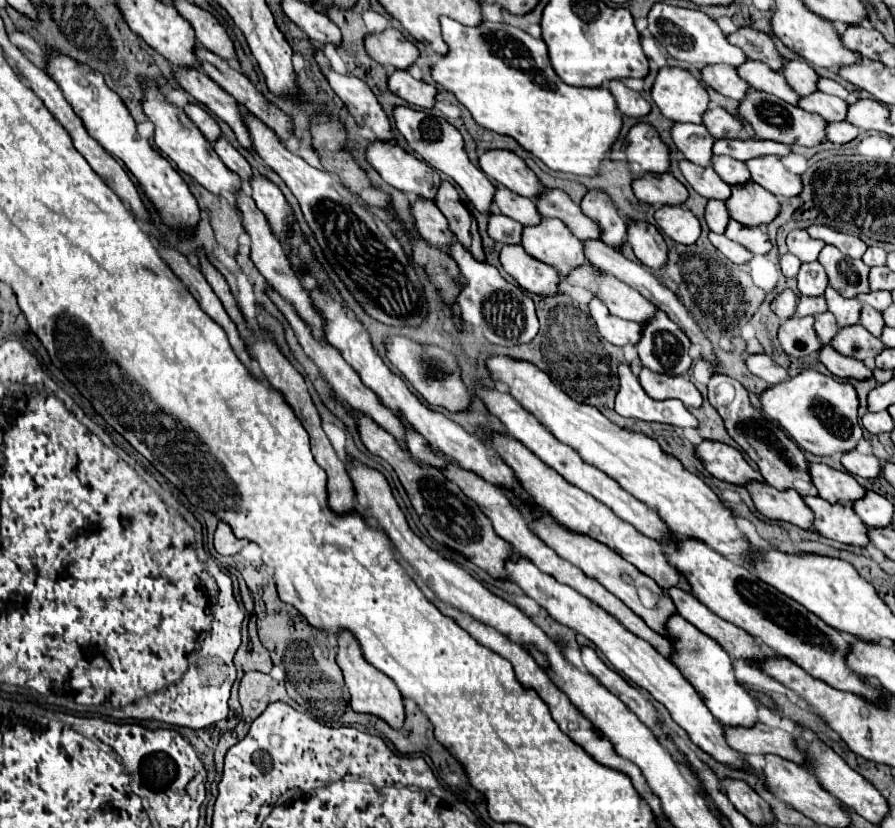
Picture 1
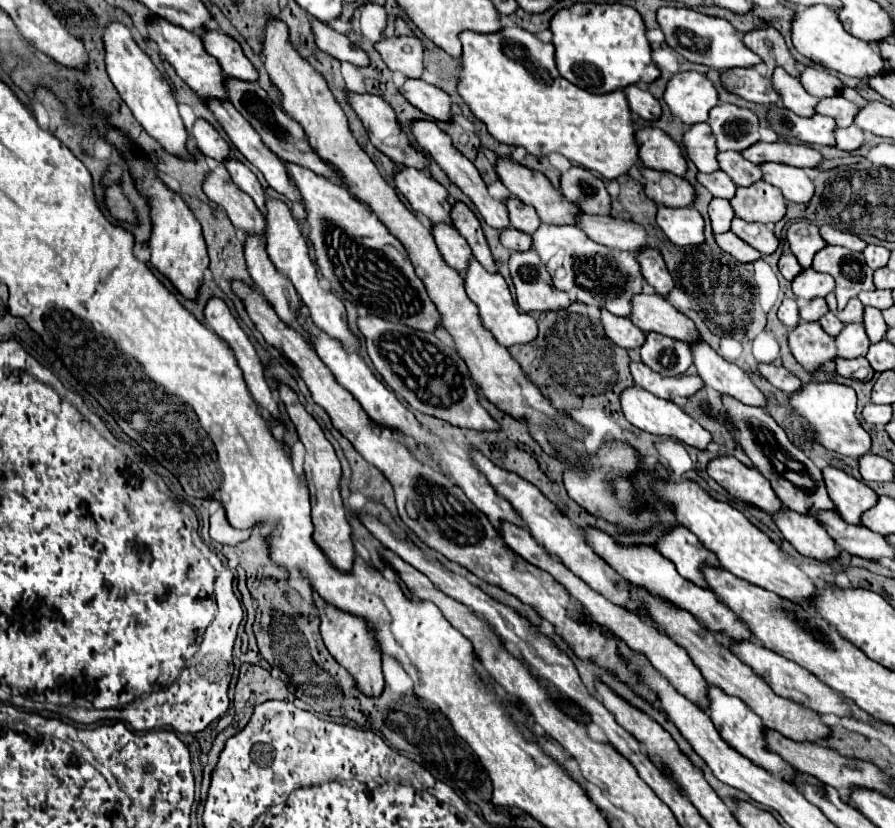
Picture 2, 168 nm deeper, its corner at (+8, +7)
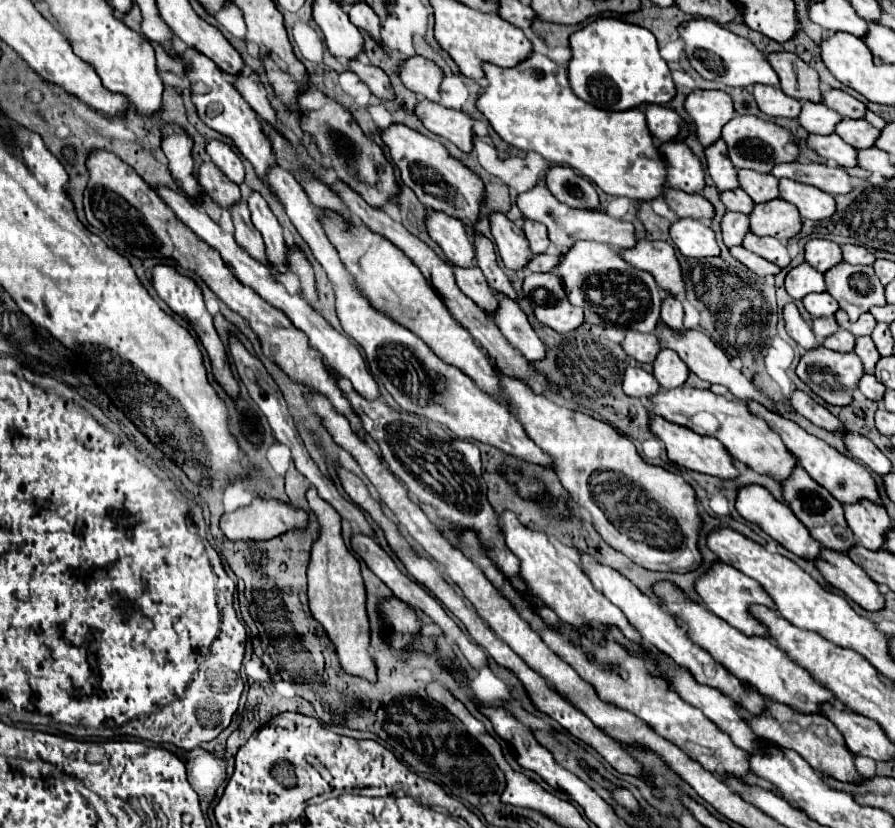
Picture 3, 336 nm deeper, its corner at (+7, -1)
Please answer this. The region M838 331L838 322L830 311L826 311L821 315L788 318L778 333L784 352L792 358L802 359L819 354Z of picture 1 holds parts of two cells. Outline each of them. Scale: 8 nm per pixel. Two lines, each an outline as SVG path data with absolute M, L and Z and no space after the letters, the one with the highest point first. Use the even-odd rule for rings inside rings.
M826 311L825 313L821 313L821 315L815 315L814 330L816 330L820 340L825 345L828 345L832 341L832 338L838 334L840 327L832 313Z
M815 316L792 317L779 327L779 341L784 352L792 358L802 359L819 354L825 347L814 330Z

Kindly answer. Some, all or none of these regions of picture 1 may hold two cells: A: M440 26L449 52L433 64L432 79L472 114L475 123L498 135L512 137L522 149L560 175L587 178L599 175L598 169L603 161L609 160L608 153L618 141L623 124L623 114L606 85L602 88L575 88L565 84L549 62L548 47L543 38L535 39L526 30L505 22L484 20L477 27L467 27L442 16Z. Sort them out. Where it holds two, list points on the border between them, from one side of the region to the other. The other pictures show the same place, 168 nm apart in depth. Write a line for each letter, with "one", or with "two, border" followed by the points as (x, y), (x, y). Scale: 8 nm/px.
A: one

